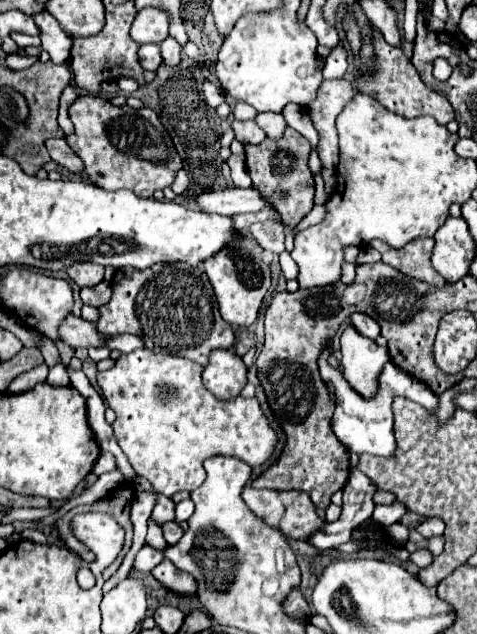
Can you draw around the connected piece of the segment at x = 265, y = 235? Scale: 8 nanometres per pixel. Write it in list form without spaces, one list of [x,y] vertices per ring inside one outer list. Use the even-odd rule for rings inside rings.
[[[273,222],[253,224],[251,236],[263,250],[269,250],[273,254],[281,254],[285,250],[285,244],[283,244],[285,242],[285,226],[283,224],[273,224]]]

